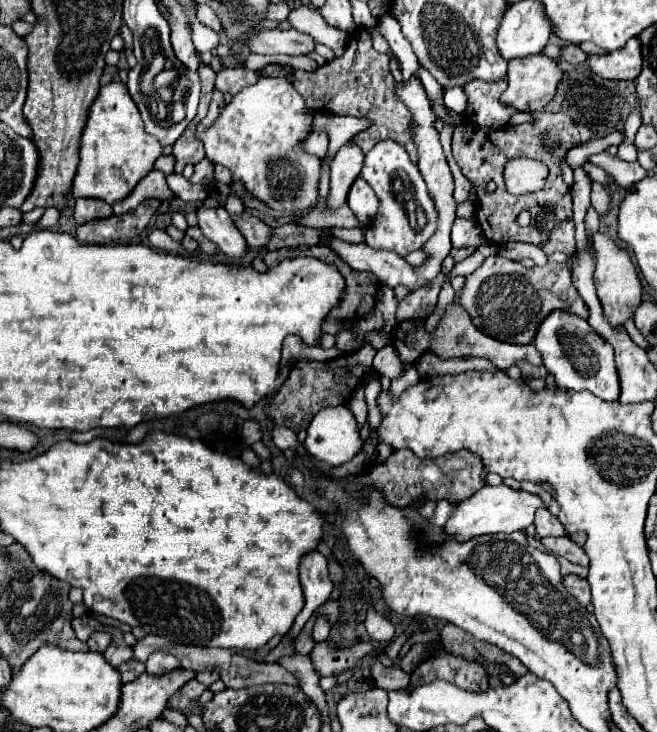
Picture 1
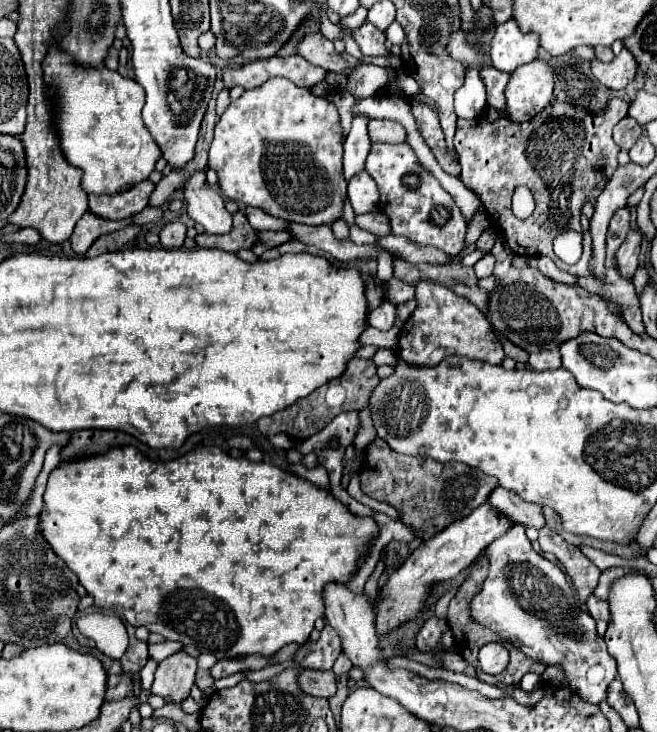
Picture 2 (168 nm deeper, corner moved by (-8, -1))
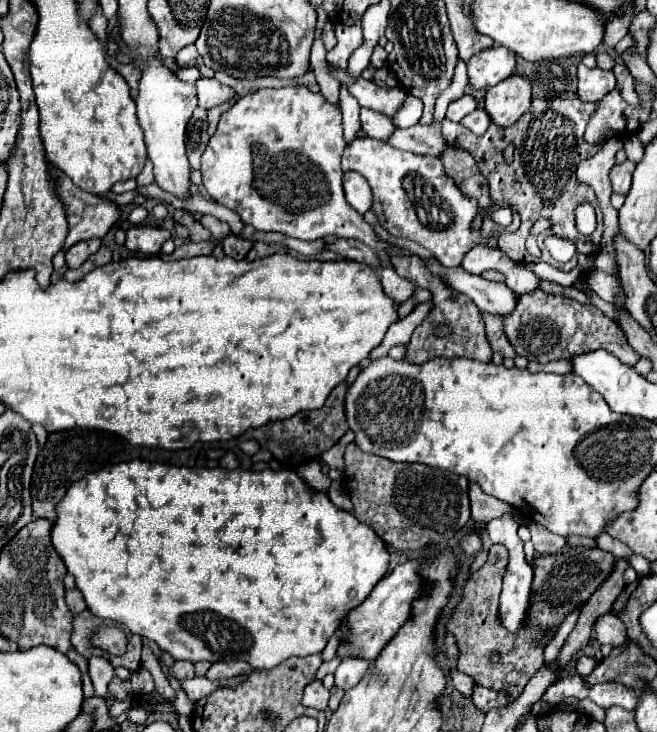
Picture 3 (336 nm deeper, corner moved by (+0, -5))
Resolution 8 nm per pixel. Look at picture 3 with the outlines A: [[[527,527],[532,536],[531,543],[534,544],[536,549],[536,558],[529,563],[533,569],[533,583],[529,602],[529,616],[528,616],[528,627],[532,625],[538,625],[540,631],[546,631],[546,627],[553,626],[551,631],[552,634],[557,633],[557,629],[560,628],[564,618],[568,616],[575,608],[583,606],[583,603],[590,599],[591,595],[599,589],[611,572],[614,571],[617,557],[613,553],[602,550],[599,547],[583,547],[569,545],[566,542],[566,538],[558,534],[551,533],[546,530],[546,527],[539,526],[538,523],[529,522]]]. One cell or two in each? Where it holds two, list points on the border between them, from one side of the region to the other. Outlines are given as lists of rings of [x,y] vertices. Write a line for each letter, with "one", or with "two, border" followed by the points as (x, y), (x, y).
A: two, border (566, 545), (553, 553), (537, 555)

